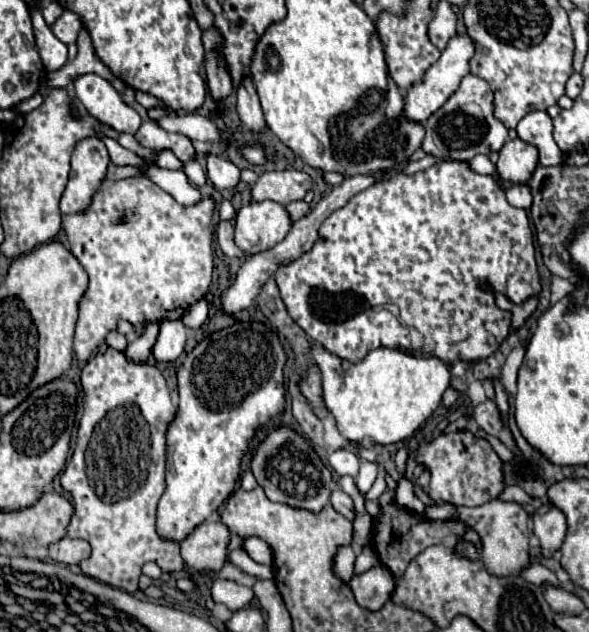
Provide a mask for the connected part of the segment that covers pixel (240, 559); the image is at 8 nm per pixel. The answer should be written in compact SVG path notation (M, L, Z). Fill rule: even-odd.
M234 549L234 551L228 555L228 559L230 559L232 565L236 565L240 571L252 575L254 579L256 579L256 577L264 577L264 579L272 579L272 577L274 577L272 567L260 565L260 563L256 563L256 561L252 561L252 559L246 555L244 549Z

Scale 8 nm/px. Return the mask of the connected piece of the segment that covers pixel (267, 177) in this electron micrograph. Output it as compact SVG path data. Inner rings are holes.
M266 171L252 187L252 199L264 201L272 199L280 205L288 205L290 201L304 199L304 195L312 189L312 177L304 171Z

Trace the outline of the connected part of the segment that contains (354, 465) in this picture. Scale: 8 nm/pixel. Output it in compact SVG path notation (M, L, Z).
M350 449L332 451L328 461L330 461L332 469L338 475L352 475L352 477L356 477L356 473L358 473L358 455L354 451L350 451Z

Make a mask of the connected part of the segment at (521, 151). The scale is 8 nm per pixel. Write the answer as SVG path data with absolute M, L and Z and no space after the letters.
M522 139L506 141L500 149L500 159L496 163L498 175L510 183L524 183L532 177L538 167L538 149Z

